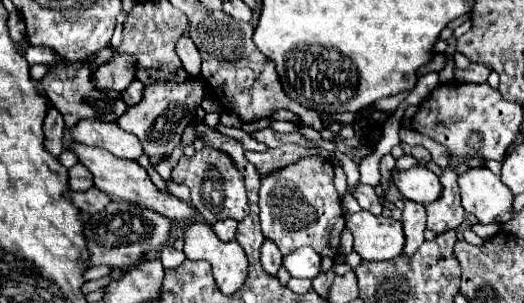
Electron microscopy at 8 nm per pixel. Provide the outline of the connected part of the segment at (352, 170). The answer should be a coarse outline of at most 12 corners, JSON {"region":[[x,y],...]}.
{"region":[[339,150],[334,152],[342,163],[349,189],[355,189],[360,178],[358,166]]}

